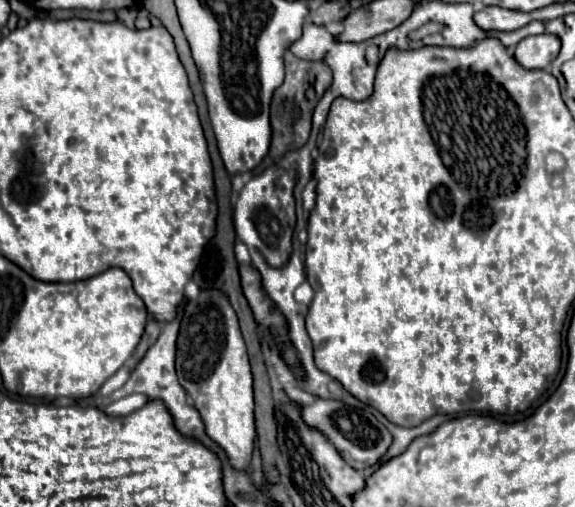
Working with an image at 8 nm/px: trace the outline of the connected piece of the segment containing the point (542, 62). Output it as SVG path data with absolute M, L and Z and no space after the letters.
M549 33L525 37L515 47L515 61L525 69L547 71L551 61L559 55L559 39Z

